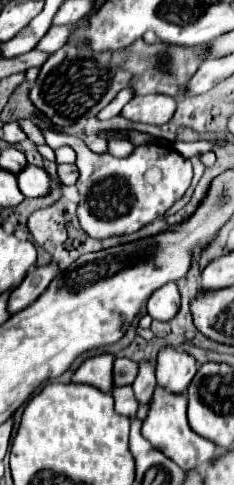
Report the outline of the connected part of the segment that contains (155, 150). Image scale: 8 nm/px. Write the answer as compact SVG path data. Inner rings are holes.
M42 130L50 148L70 144L78 158L76 166L80 178L76 188L80 192L78 218L82 228L92 238L108 238L114 234L130 234L150 224L154 218L166 214L166 210L184 196L192 180L192 164L182 158L174 148L160 144L146 144L134 148L126 158L112 158L110 154L94 154L76 136L58 134L52 130Z

